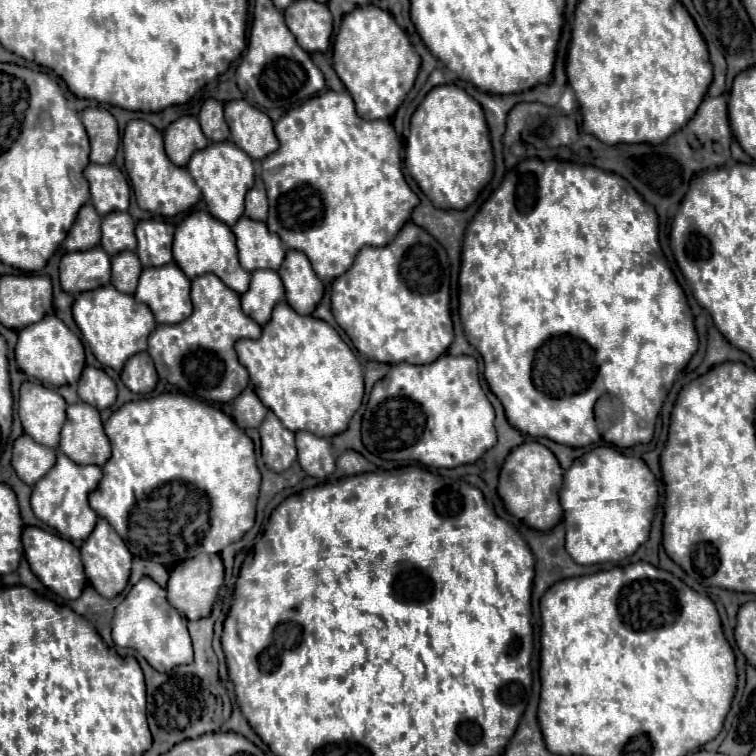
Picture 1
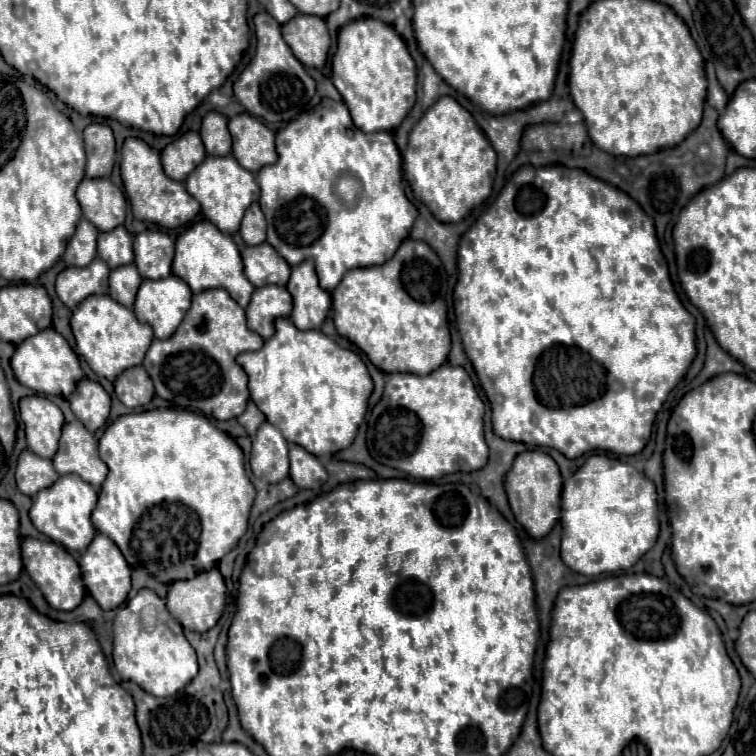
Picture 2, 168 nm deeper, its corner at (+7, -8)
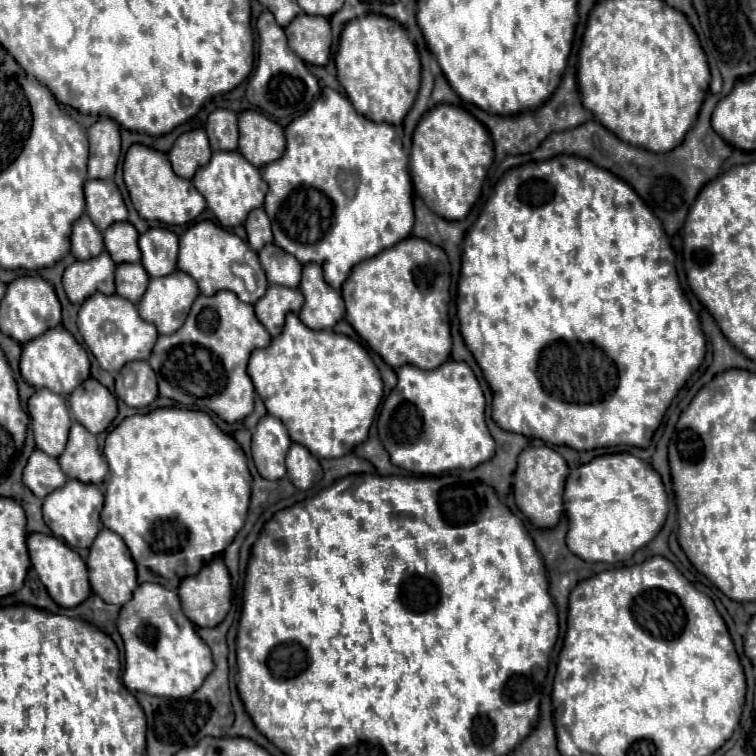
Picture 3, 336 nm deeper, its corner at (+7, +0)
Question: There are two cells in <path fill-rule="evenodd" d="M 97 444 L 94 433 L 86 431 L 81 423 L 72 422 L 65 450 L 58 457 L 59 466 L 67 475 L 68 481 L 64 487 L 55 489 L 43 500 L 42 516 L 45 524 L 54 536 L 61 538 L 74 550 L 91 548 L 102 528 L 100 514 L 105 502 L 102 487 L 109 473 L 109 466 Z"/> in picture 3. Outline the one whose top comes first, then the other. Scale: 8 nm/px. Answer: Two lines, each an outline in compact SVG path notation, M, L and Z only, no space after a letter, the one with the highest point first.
M72 422L68 441L58 463L68 479L103 487L109 473L105 457L97 437L86 431L81 423Z
M68 479L64 487L55 489L45 497L42 506L42 516L54 536L65 541L70 548L91 548L93 540L101 531L100 514L103 510L105 496L102 487L81 483L75 479Z

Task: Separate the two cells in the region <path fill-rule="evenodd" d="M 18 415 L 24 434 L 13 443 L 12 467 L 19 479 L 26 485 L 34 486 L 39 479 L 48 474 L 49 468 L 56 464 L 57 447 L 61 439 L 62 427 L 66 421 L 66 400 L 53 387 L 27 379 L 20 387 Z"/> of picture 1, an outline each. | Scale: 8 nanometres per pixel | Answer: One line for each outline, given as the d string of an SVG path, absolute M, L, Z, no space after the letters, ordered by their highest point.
M27 379L20 387L18 415L24 434L57 449L66 421L66 400L53 387Z
M26 434L18 437L13 445L12 467L26 485L34 486L56 464L58 450L40 445Z

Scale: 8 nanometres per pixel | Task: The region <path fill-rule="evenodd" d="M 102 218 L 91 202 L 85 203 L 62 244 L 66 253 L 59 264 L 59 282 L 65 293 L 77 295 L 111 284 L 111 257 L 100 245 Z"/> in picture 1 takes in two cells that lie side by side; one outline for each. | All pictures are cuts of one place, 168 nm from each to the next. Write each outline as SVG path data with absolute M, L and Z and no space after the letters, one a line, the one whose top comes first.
M85 203L78 212L76 222L66 236L62 247L66 252L89 251L101 244L101 220L98 211L91 205Z
M96 246L89 251L66 252L59 264L59 282L65 293L77 295L111 284L111 257Z

